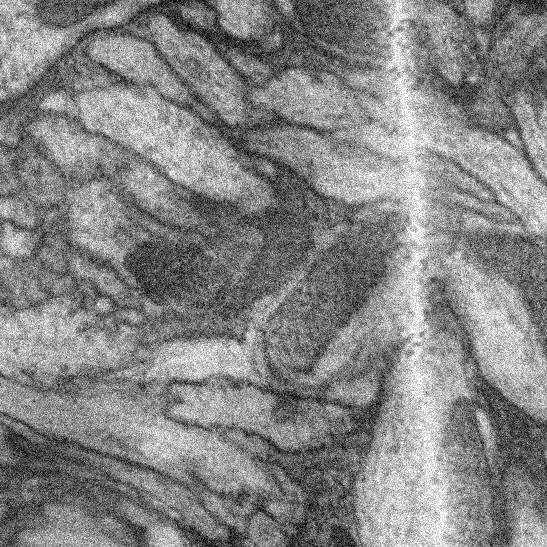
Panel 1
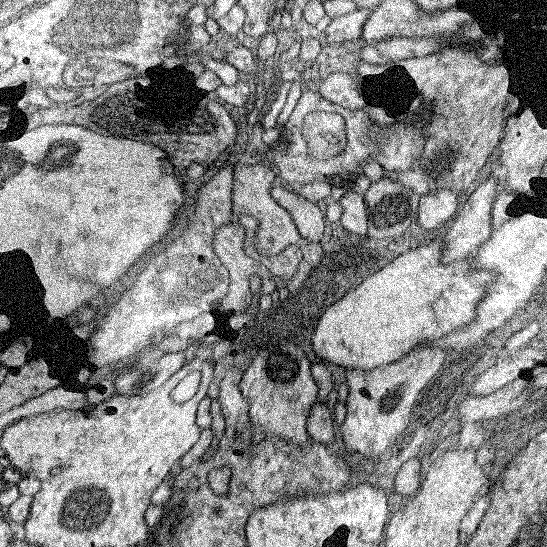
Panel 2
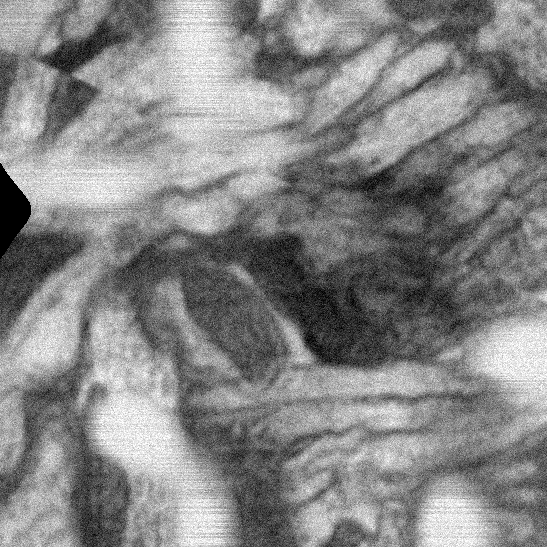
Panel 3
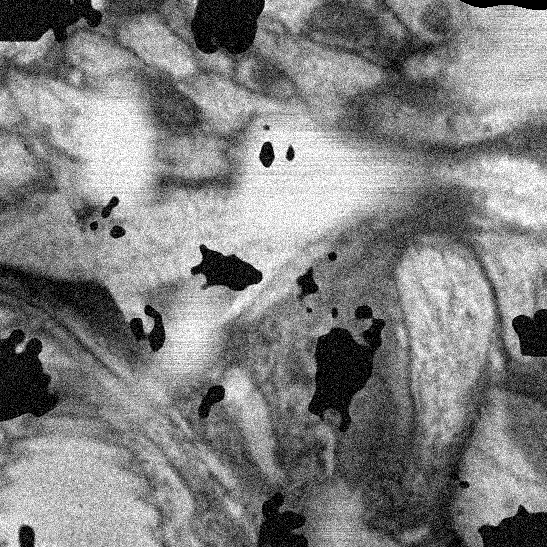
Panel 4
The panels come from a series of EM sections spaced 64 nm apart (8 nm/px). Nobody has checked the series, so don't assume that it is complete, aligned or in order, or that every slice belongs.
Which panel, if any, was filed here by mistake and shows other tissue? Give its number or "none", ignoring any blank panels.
2

